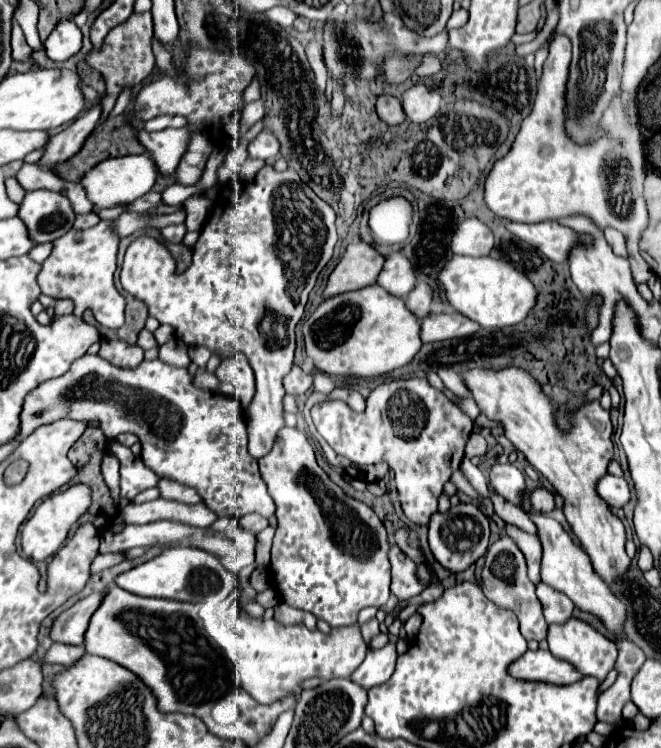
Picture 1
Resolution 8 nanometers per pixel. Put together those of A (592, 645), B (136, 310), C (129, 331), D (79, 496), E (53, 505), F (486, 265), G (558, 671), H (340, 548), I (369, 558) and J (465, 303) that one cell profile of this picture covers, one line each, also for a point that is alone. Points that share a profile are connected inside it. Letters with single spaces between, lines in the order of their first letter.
A
B C
D E
F J
G
H I

